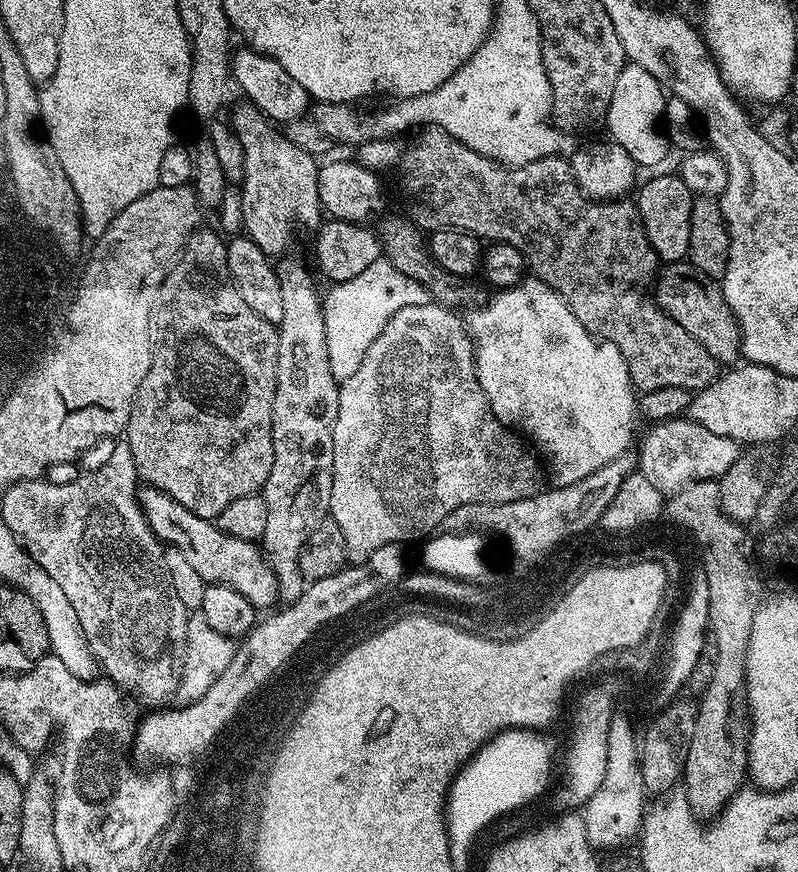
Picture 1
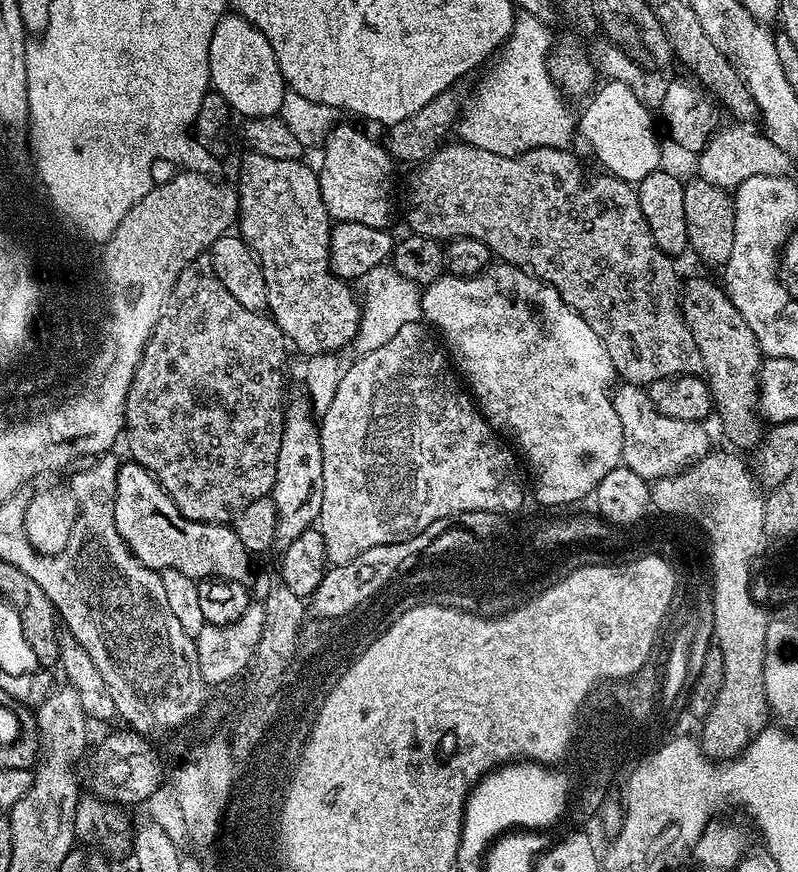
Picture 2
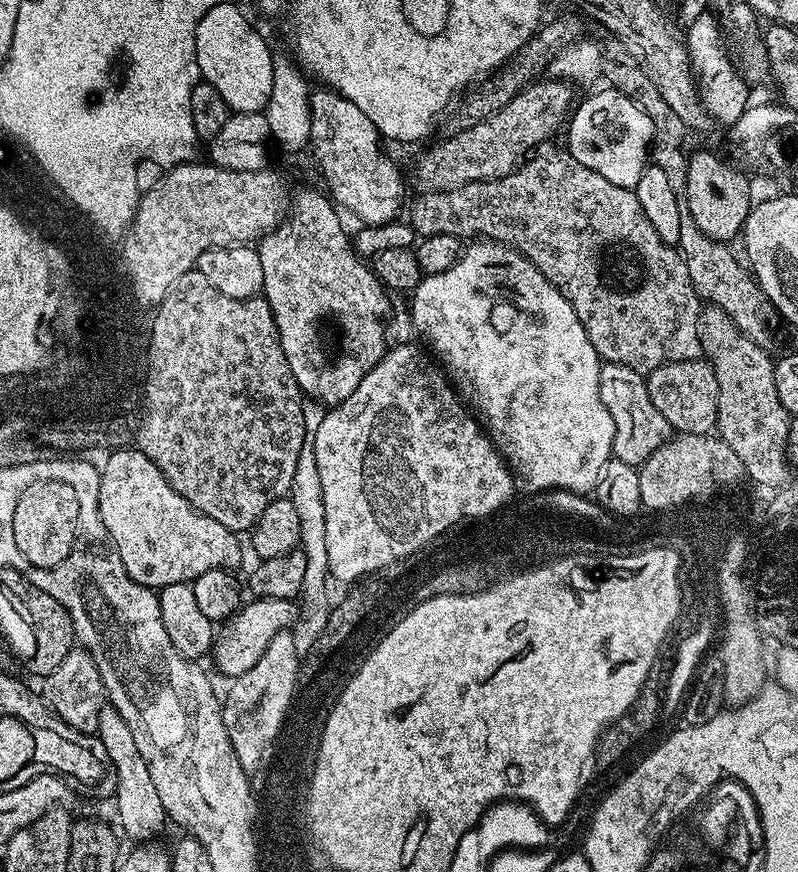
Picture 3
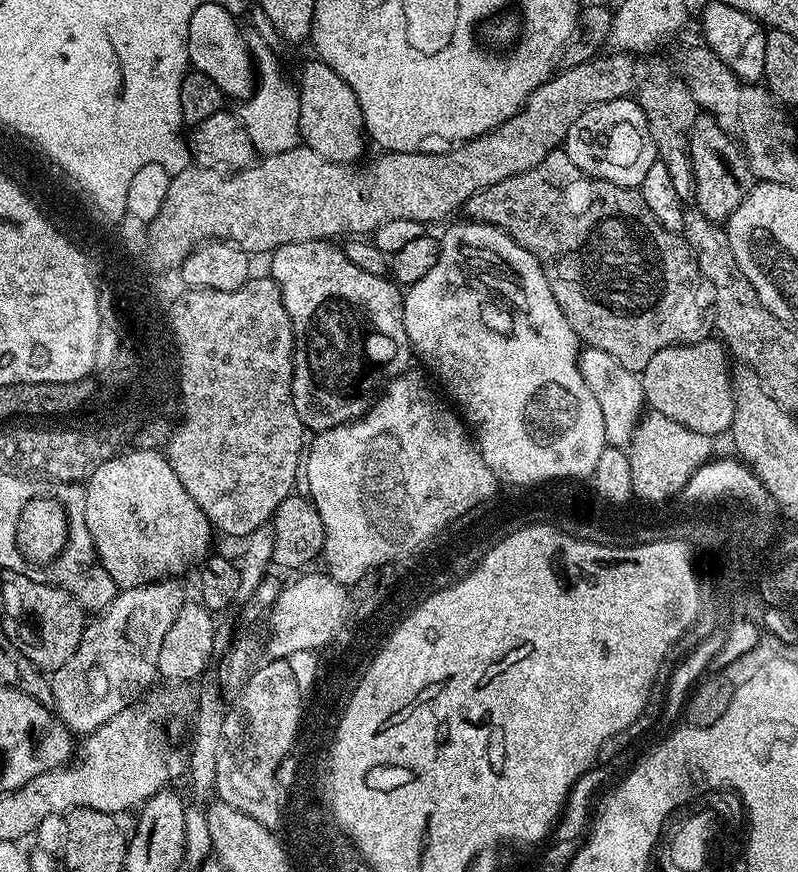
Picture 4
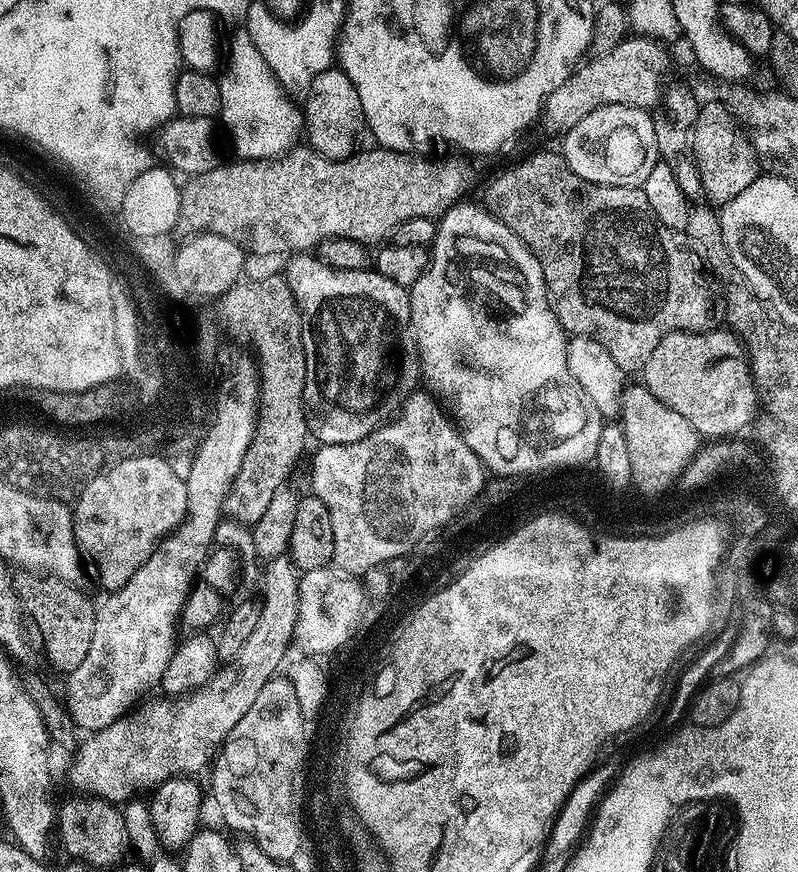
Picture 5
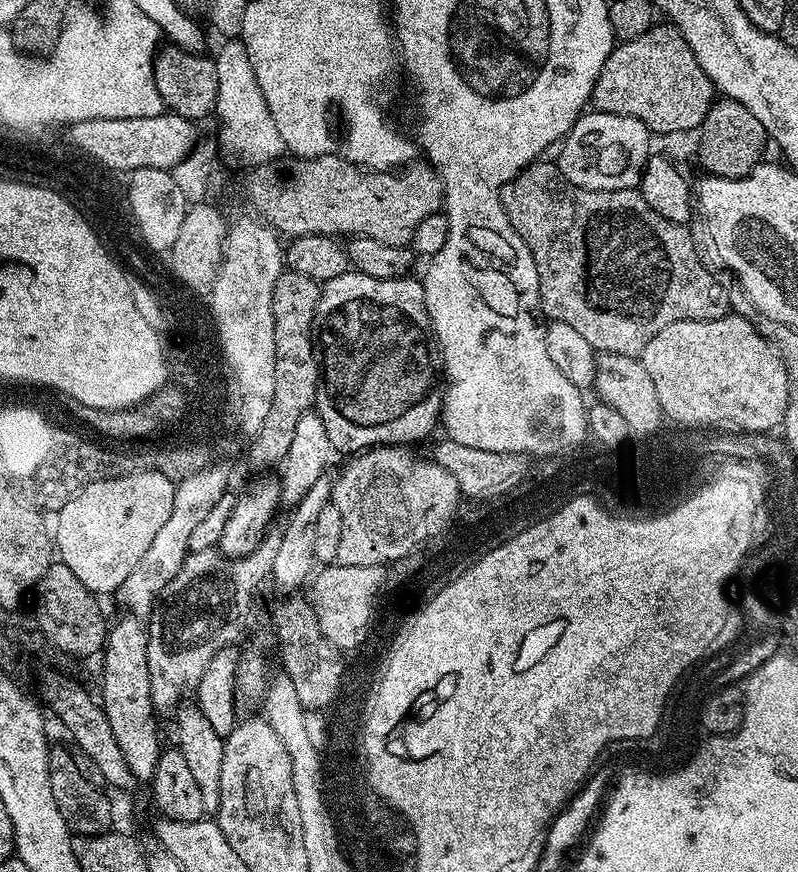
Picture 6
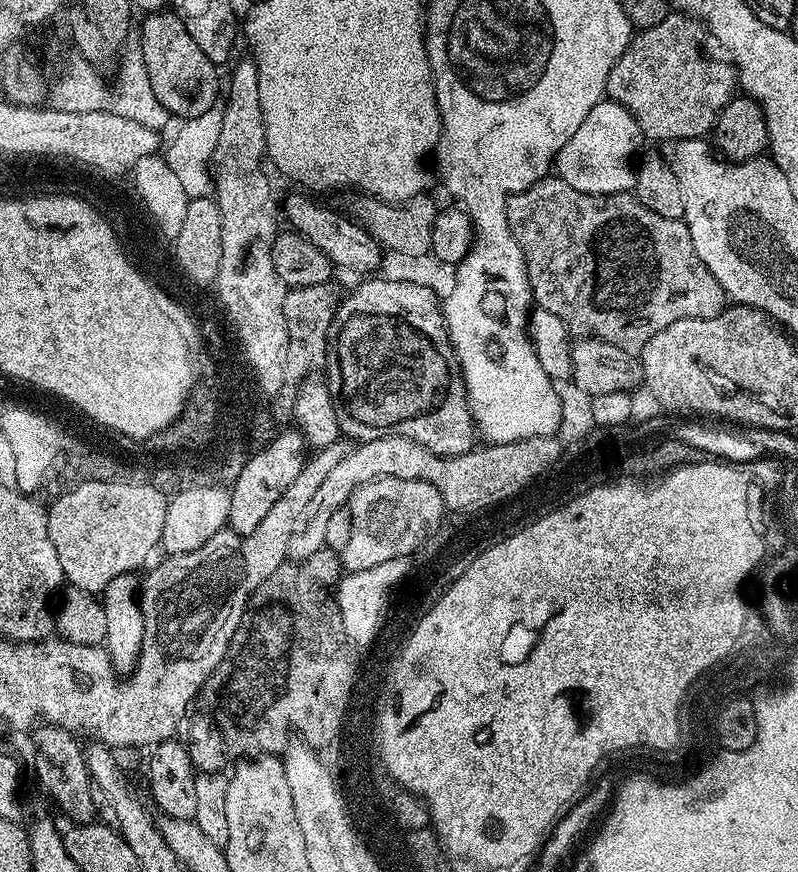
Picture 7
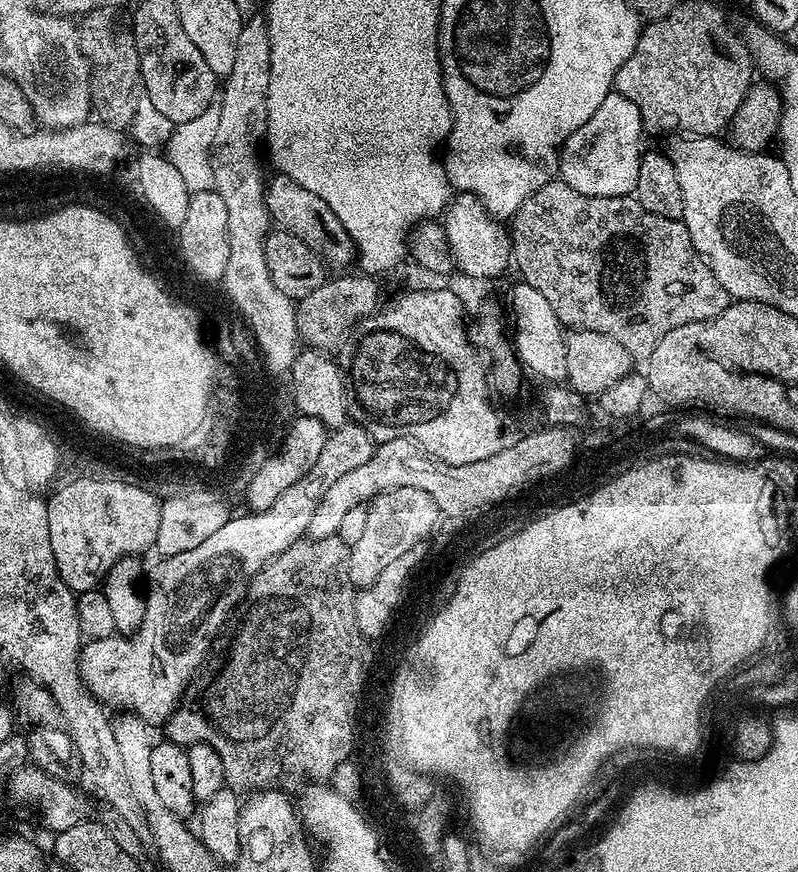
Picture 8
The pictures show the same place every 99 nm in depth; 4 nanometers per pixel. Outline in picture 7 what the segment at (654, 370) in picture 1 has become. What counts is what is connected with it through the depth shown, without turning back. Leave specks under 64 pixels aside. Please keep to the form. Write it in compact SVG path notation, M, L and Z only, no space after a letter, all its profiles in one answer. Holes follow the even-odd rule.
M549 174L544 179L534 182L534 186L516 192L508 200L506 222L524 255L535 307L550 310L550 314L562 318L562 322L568 327L569 333L573 337L605 340L618 346L618 350L639 354L646 346L646 342L650 342L650 338L654 338L654 334L658 334L658 330L666 330L666 326L686 318L714 318L723 314L725 310L726 297L722 286L718 282L718 278L714 278L714 274L710 274L710 270L702 262L702 258L698 258L698 250L694 250L694 242L690 238L687 224L683 220L662 218L662 214L654 214L654 210L646 210L646 206L642 206L642 202L635 194L626 192L615 192L605 196L586 194L582 190L574 190L574 186L570 186L560 179L559 175Z

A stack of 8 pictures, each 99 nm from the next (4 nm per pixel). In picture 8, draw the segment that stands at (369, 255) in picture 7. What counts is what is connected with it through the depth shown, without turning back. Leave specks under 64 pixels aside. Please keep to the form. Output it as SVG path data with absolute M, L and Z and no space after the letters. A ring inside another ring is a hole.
M276 174L276 177L269 179L264 193L268 215L274 221L277 229L294 234L294 238L302 238L310 250L314 250L321 260L332 264L348 264L357 259L356 244L350 238L346 226L338 222L338 214L318 198L318 194L310 194L302 186L288 179L283 174Z

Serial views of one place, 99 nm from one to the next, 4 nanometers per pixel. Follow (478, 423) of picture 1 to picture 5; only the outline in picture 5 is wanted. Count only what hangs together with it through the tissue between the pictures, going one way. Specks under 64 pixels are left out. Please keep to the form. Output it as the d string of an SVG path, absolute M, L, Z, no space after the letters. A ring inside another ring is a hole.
M413 394L404 402L402 411L395 417L393 422L384 425L371 435L350 444L325 444L317 447L316 457L312 460L312 488L311 491L318 498L322 498L322 502L326 502L326 510L330 510L330 520L334 522L334 558L332 564L335 565L341 573L344 574L364 574L368 569L377 569L382 562L391 561L393 555L397 552L404 552L409 548L417 537L424 535L429 529L433 529L433 525L441 524L453 512L464 504L472 496L473 492L480 486L480 469L476 465L479 459L474 454L474 450L470 450L470 446L466 446L464 439L460 437L460 429L446 415L445 409L431 395Z

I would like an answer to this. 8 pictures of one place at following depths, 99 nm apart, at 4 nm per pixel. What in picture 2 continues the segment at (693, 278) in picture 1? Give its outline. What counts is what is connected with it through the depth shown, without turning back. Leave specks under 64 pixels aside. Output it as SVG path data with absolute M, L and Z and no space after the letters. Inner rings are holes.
M692 280L689 284L687 281L682 288L680 310L690 334L694 334L698 354L702 354L702 375L708 381L714 412L720 415L725 434L734 443L748 450L755 449L762 437L758 419L762 353L754 338L754 330L746 326L746 318L738 314L734 302L730 302L727 292L717 281L716 284L712 280Z

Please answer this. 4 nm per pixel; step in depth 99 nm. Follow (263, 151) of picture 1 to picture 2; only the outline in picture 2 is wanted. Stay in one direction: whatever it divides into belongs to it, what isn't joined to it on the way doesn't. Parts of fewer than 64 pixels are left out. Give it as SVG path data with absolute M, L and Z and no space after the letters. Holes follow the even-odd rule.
M251 150L245 153L244 161L240 164L240 184L238 183L238 232L256 253L262 266L262 274L266 278L267 311L282 330L285 341L291 347L293 344L298 351L305 352L305 357L339 353L339 348L344 348L347 344L349 347L355 341L362 304L353 285L341 276L334 275L328 264L334 221L323 205L317 169L304 164L303 159L266 158Z

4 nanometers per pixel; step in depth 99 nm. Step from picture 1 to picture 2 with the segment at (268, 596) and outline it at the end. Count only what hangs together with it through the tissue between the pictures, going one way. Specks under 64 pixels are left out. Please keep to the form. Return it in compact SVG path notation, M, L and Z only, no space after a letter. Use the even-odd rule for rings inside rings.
M121 463L116 479L114 522L118 534L128 544L128 551L146 568L173 568L194 581L219 578L248 584L252 576L253 557L242 546L235 527L228 524L203 524L188 520L178 506L142 465Z

